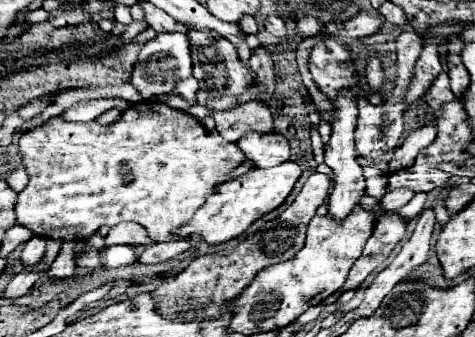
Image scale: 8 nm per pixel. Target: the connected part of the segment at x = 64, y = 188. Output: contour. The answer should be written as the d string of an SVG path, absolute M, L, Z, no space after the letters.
M144 101L144 103L138 103L138 105L132 105L128 107L122 117L112 123L112 125L100 125L96 121L88 121L88 123L70 123L70 121L64 121L64 119L50 119L46 125L22 135L20 139L20 153L24 155L24 167L26 167L26 173L30 177L26 189L18 195L18 201L16 201L16 217L18 217L18 223L32 229L36 235L40 237L46 237L46 239L58 239L58 241L64 241L64 239L84 239L92 233L96 233L100 227L114 227L122 221L136 221L140 223L142 227L146 227L148 235L154 239L154 241L170 241L170 233L180 227L182 223L190 221L190 217L194 215L194 211L208 199L210 193L214 193L214 189L218 187L218 183L234 169L238 167L240 163L244 163L242 159L242 151L238 149L236 143L230 143L226 141L224 137L220 135L210 135L202 123L198 123L192 115L184 113L184 111L178 111L178 109L172 109L168 107L166 103L152 103L152 101Z

